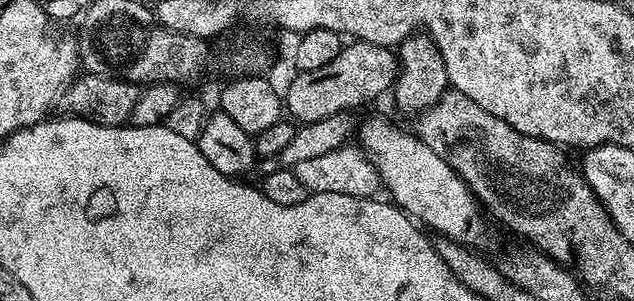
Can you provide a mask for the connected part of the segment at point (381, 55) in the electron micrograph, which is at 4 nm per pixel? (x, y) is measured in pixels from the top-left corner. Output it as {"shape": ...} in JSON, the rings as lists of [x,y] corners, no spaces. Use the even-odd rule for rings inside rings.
{"shape":[[[353,40],[342,45],[339,56],[322,68],[300,71],[283,102],[294,121],[312,124],[329,116],[353,112],[356,106],[373,102],[380,94],[388,95],[397,81],[398,69],[398,55],[390,47]]]}

